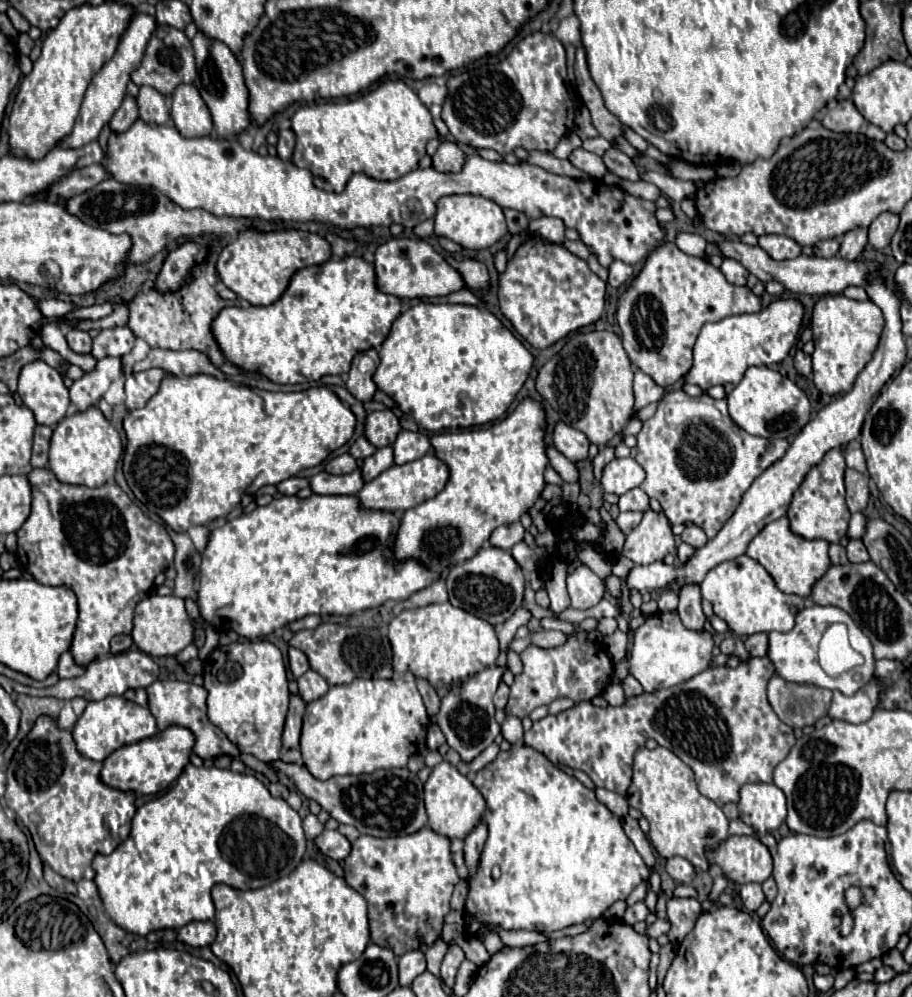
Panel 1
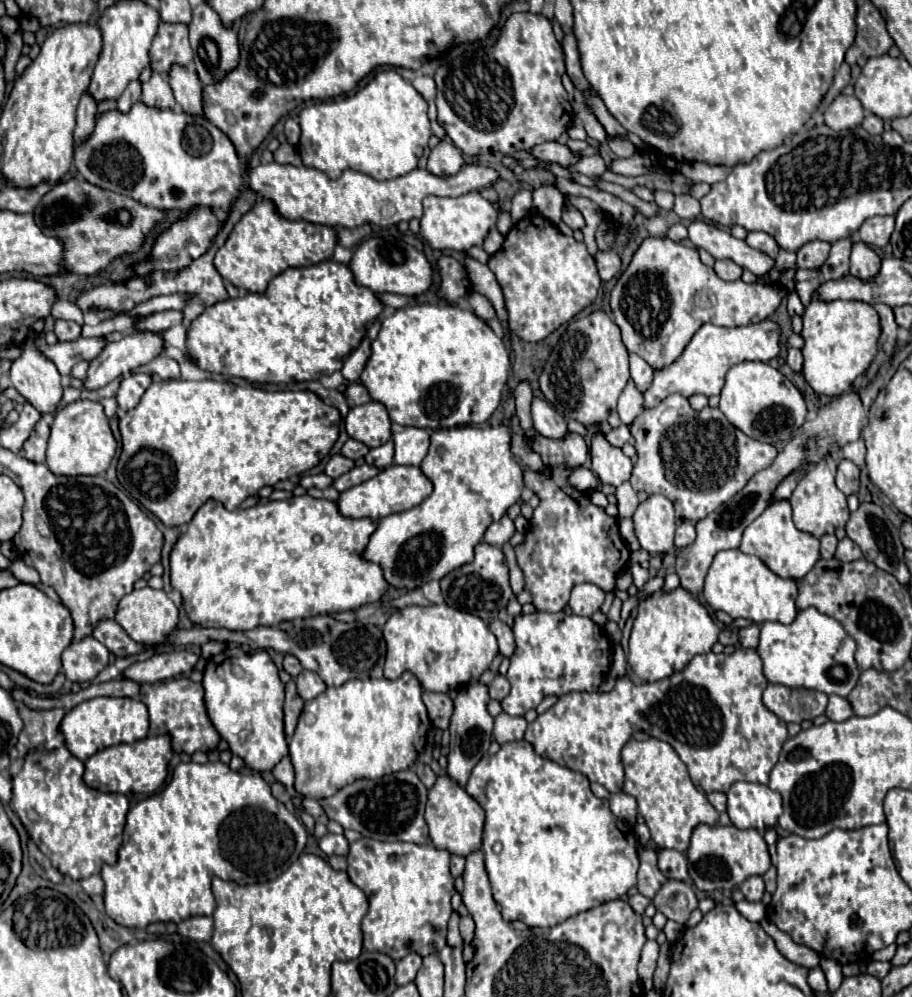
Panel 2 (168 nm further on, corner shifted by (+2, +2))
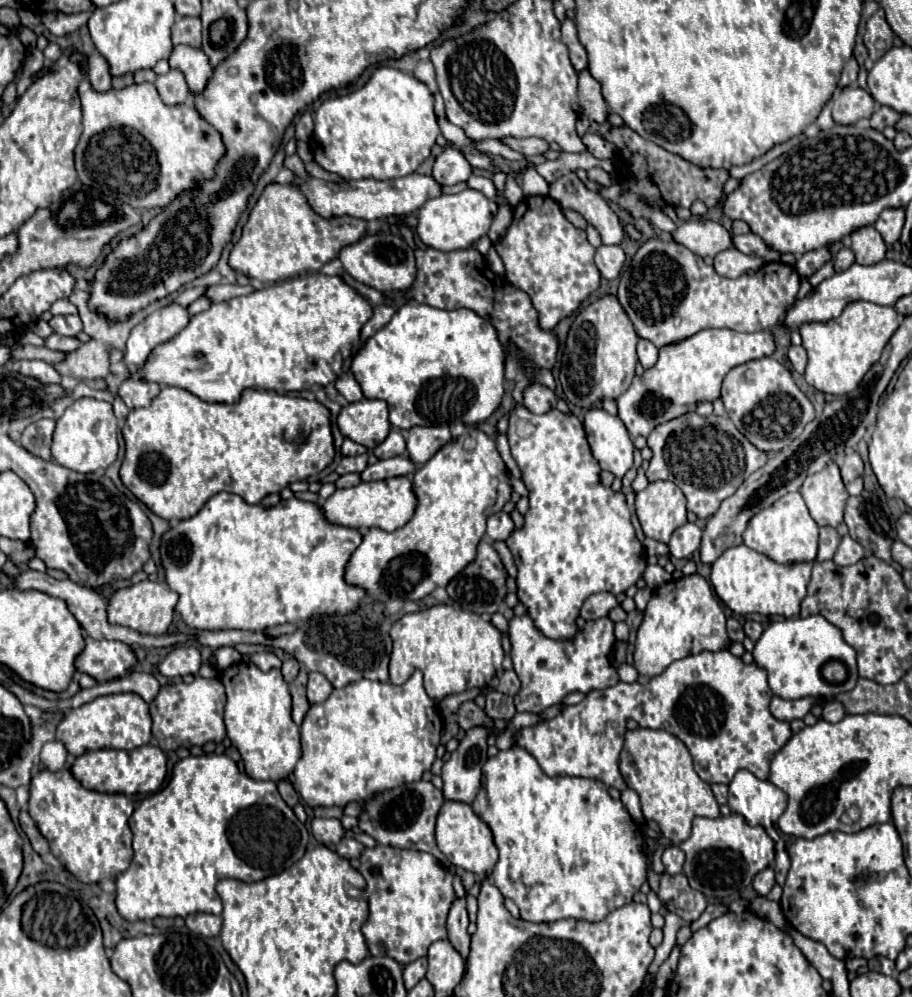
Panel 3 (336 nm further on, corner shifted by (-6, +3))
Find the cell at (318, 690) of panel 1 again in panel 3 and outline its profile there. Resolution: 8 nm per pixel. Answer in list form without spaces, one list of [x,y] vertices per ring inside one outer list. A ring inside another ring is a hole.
[[[310,672],[308,674],[308,700],[310,704],[320,704],[324,702],[332,692],[332,684],[326,680],[324,674],[320,672]]]

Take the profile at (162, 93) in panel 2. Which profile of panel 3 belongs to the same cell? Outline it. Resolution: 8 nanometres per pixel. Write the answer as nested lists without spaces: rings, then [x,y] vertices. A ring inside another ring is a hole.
[[[170,70],[168,74],[156,76],[154,86],[156,86],[162,102],[168,104],[168,106],[182,104],[188,98],[188,94],[190,94],[188,86],[186,86],[186,80],[184,80],[180,70]]]

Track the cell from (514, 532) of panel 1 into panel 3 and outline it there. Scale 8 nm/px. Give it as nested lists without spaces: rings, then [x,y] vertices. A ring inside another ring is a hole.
[[[498,512],[494,516],[488,518],[488,530],[486,534],[490,536],[490,540],[508,540],[508,536],[514,532],[514,522],[510,518],[510,514],[506,512]]]

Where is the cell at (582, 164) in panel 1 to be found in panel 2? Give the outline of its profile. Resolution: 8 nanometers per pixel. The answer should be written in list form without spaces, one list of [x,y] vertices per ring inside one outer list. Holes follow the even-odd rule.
[[[544,143],[544,145],[534,145],[530,149],[530,155],[546,161],[546,163],[560,163],[560,165],[572,165],[576,163],[576,157],[570,153],[570,149],[566,145],[560,143]]]

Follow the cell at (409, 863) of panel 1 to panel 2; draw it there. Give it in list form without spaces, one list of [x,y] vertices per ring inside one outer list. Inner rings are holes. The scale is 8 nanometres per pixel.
[[[368,837],[350,845],[348,853],[348,877],[358,885],[368,897],[370,909],[362,919],[364,949],[376,953],[388,953],[394,961],[400,961],[408,953],[420,953],[422,957],[438,953],[446,945],[446,927],[452,913],[450,897],[454,895],[454,877],[450,873],[450,853],[444,849],[434,849],[432,845],[412,845],[412,843],[382,843]]]

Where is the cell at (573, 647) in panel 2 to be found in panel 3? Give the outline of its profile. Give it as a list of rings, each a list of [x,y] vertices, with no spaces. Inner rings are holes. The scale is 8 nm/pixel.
[[[528,614],[514,616],[510,620],[510,642],[514,672],[522,682],[520,692],[514,696],[518,712],[540,714],[546,708],[558,704],[568,692],[588,694],[592,690],[602,690],[618,682],[616,668],[610,662],[610,654],[616,642],[614,622],[610,618],[586,622],[586,628],[580,628],[574,640],[554,640],[544,636]]]

